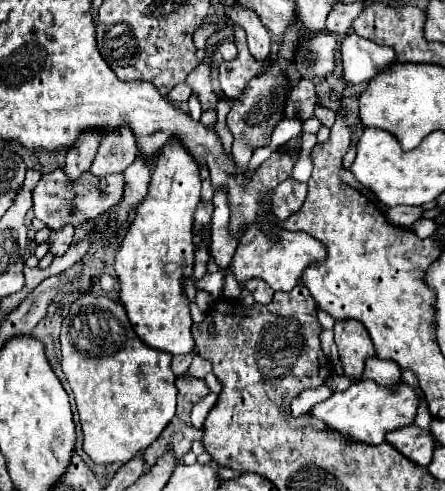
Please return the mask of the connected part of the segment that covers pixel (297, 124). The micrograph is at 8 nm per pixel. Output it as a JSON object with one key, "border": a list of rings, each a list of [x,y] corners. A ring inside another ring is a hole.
{"border":[[[291,117],[291,119],[283,119],[275,131],[273,131],[273,137],[271,137],[271,145],[273,145],[273,151],[283,147],[285,143],[289,143],[291,139],[297,139],[301,137],[301,125],[303,121],[299,117]]]}

